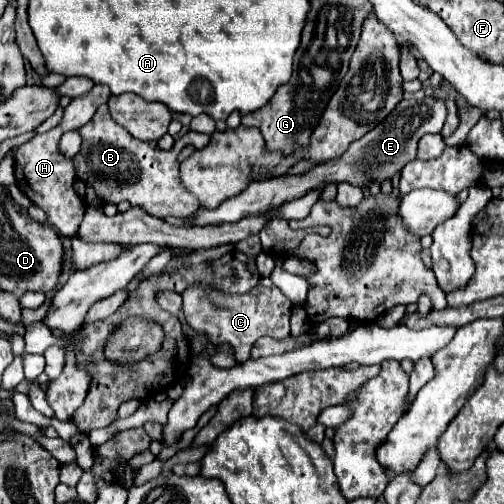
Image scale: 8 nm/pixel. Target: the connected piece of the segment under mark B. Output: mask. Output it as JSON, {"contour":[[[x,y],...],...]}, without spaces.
{"contour":[[[100,105],[94,119],[80,129],[82,149],[74,155],[76,177],[94,187],[100,203],[130,201],[132,207],[140,207],[154,217],[188,217],[198,209],[196,197],[184,191],[180,183],[180,163],[178,153],[186,145],[204,149],[210,141],[204,133],[189,131],[174,143],[170,151],[164,151],[156,141],[140,141],[132,137],[124,127],[114,123],[108,113],[108,105]]]}

